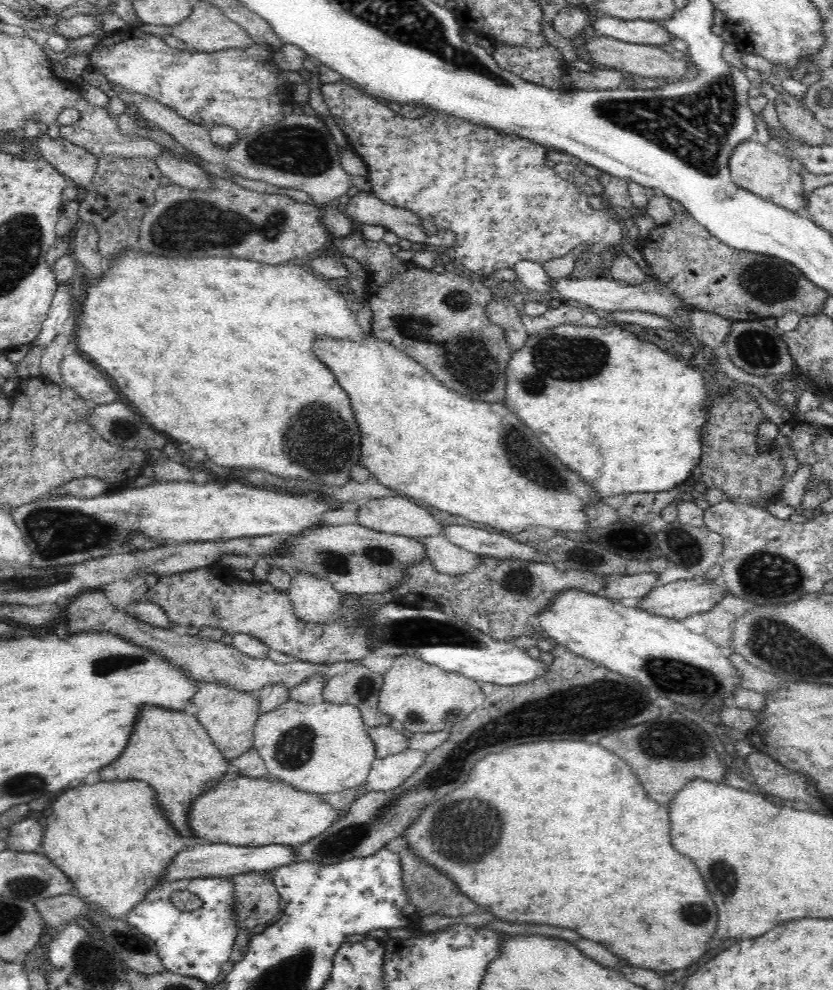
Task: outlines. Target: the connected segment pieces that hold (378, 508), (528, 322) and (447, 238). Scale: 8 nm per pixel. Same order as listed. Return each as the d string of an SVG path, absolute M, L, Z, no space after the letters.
M408 497L368 499L358 512L360 525L402 536L425 538L444 533L444 522L438 522L421 504Z
M561 302L554 304L542 316L526 316L522 311L520 319L528 335L532 336L532 334L538 334L540 330L550 330L564 324L595 328L596 316L593 307L580 308L580 304L576 306L576 302L575 305Z
M358 192L350 198L346 204L346 215L354 221L364 224L380 225L388 231L398 235L398 238L410 240L416 247L421 248L424 245L432 244L432 246L445 246L450 248L455 243L455 234L450 229L437 228L434 234L426 234L426 230L422 227L423 218L414 214L406 208L392 206L382 202L376 195L367 192Z

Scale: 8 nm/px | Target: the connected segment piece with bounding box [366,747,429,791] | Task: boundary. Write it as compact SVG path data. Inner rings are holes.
M408 747L392 756L376 757L366 780L367 791L381 791L402 784L426 762L428 753L428 751Z

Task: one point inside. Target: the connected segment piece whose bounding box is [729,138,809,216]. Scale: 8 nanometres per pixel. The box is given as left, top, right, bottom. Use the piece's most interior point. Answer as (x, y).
(763, 170)

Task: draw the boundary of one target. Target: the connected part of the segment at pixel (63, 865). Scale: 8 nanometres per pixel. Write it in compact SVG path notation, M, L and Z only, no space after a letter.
M112 780L112 782L96 782L96 784L82 784L78 788L66 790L52 802L52 814L46 818L46 827L42 838L42 850L57 868L60 868L73 882L76 888L76 896L84 898L89 904L90 910L94 914L105 914L110 917L121 917L125 915L138 901L143 899L147 892L154 886L161 883L162 873L166 870L167 864L173 859L173 856L186 849L184 838L177 832L177 828L171 824L169 818L166 818L165 808L156 800L158 794L156 790L142 782L142 780Z

